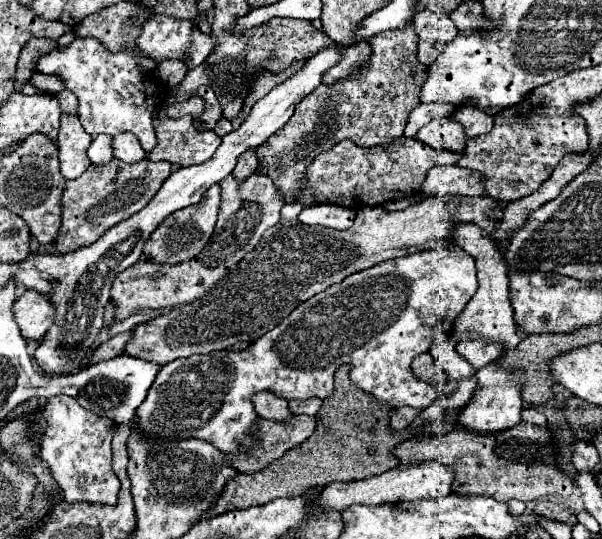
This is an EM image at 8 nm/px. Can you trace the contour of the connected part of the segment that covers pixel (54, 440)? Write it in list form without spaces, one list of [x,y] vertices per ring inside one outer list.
[[[52,396],[46,400],[42,408],[42,416],[46,420],[46,428],[40,442],[38,456],[48,464],[52,478],[62,488],[66,502],[96,502],[96,504],[116,504],[120,480],[112,470],[112,436],[116,432],[116,424],[108,418],[92,414],[84,410],[70,396]]]

